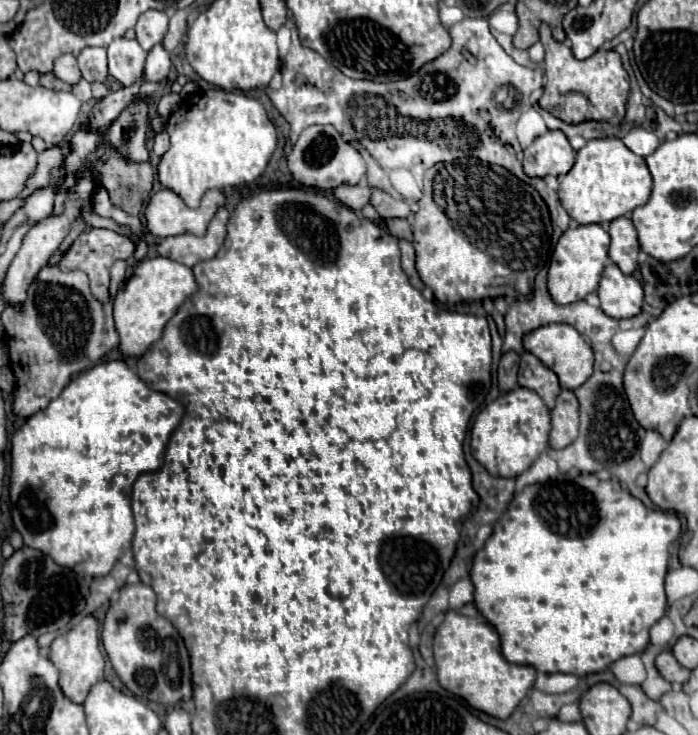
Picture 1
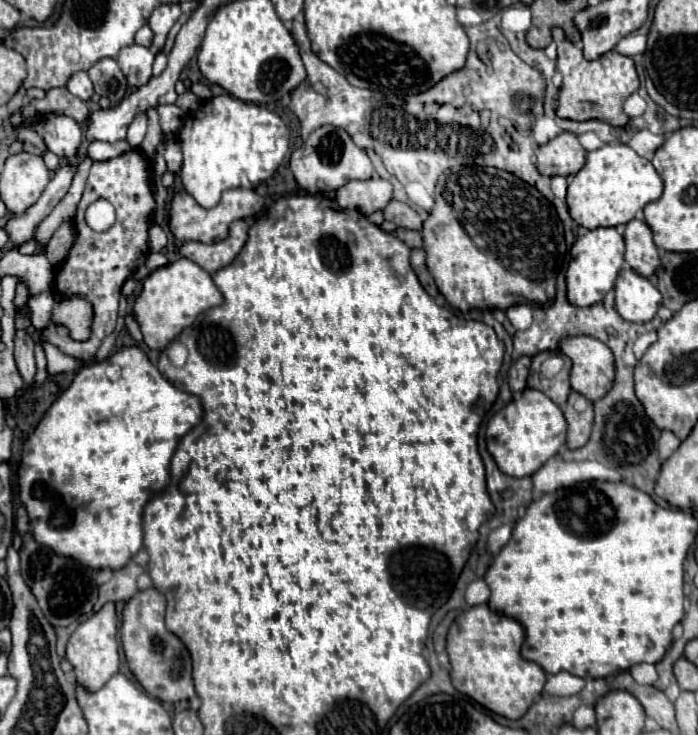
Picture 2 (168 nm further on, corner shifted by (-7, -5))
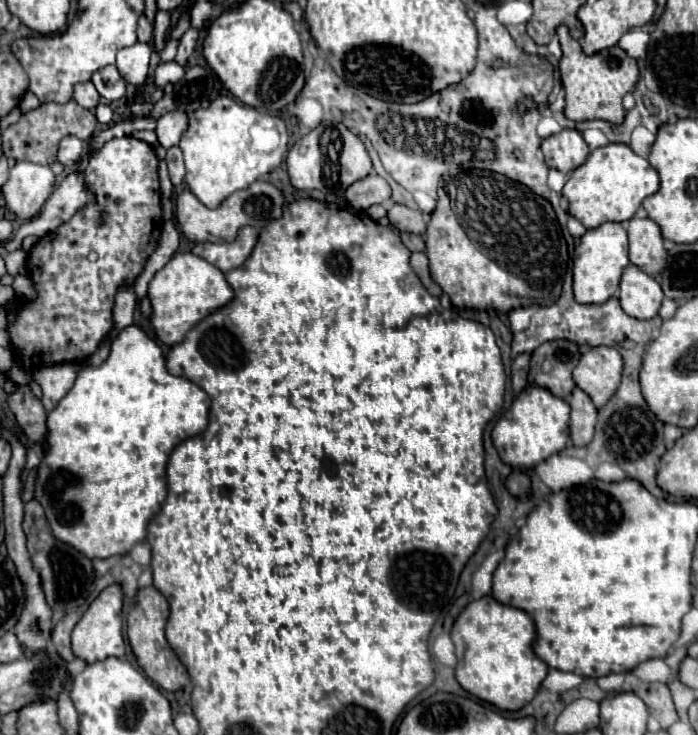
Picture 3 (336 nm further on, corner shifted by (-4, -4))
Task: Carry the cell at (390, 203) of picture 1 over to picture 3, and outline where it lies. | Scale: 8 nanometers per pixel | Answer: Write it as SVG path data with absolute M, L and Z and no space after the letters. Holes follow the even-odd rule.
M393 204L387 214L393 228L399 232L413 232L413 234L425 234L425 220L419 210L411 210L403 204Z

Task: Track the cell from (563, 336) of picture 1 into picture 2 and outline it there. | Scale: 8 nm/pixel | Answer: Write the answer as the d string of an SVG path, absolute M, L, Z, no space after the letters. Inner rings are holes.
M588 335L564 337L558 349L572 361L570 385L574 391L590 401L596 401L610 391L614 381L614 357L602 341Z

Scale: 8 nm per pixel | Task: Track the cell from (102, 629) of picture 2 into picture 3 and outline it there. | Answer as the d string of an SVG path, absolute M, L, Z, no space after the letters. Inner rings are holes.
M109 584L87 608L87 612L83 614L83 618L77 622L73 636L71 636L71 644L73 644L73 652L83 658L85 662L93 662L99 658L109 658L109 656L123 656L125 654L125 640L123 640L123 618L121 618L121 610L123 610L123 592L119 584Z

